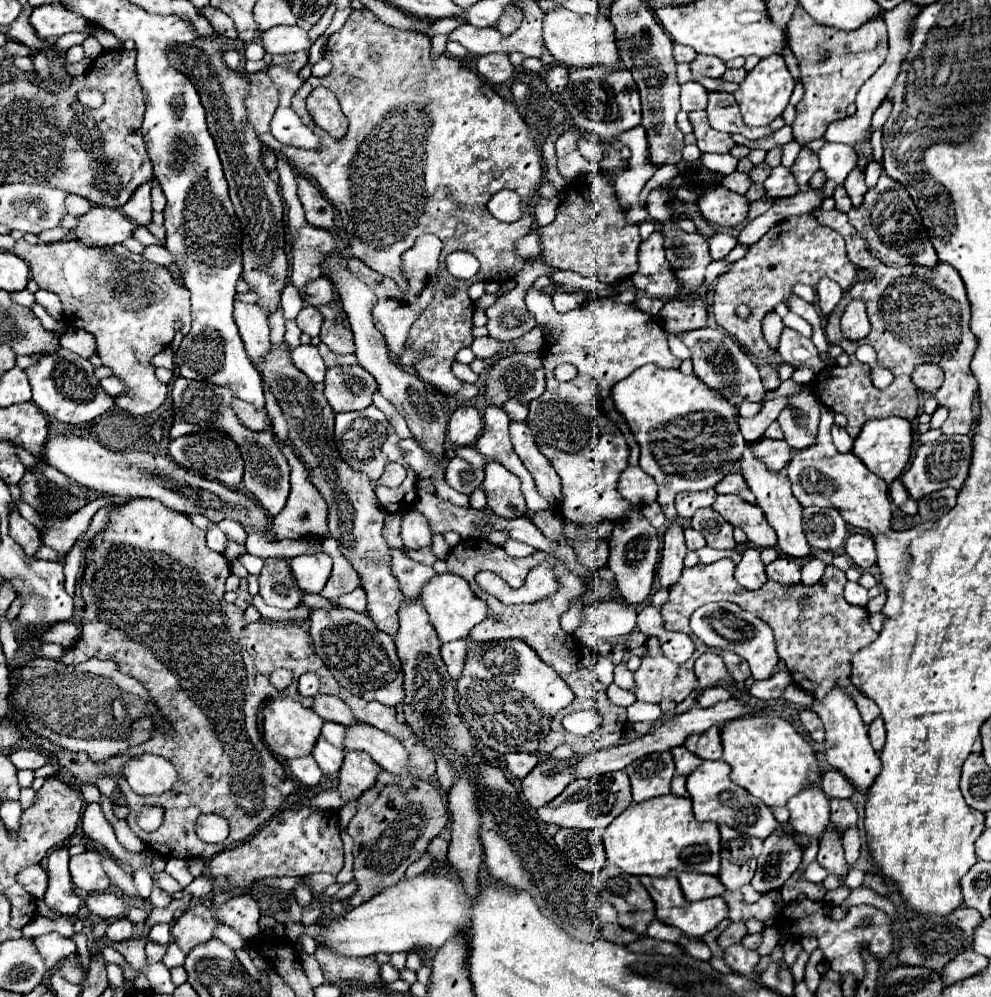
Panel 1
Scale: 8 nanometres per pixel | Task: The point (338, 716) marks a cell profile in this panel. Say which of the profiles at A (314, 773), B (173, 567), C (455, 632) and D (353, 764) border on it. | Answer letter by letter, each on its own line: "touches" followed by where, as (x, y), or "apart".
A: apart
B: touches (343, 701)
C: apart
D: apart

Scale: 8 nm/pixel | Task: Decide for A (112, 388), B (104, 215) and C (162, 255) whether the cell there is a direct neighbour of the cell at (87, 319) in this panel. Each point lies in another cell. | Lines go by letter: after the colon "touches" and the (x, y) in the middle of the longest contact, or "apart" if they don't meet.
A: touches (124, 382)
B: touches (95, 246)
C: touches (152, 261)

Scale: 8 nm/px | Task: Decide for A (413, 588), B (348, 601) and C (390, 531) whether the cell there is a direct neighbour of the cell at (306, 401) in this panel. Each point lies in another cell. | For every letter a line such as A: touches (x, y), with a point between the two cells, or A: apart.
A: touches (394, 575)
B: touches (366, 596)
C: touches (381, 532)

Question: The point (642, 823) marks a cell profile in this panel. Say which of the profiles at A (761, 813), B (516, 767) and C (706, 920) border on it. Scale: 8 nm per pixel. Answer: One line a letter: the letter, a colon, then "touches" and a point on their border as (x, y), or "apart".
A: touches (695, 816)
B: apart
C: touches (657, 876)

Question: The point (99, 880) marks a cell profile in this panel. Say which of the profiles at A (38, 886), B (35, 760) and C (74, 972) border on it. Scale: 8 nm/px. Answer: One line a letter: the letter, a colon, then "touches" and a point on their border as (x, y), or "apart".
A: apart
B: apart
C: apart

